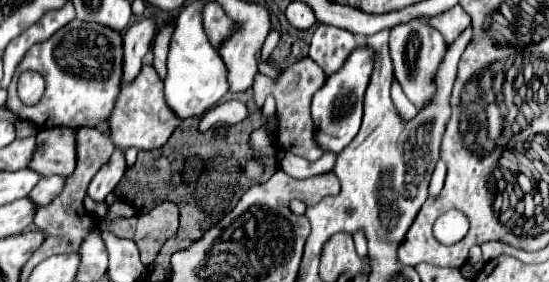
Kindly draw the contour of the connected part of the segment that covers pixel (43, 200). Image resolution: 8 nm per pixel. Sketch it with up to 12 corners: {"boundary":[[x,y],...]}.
{"boundary":[[44,176],[30,192],[36,204],[44,206],[64,190],[66,178]]}

